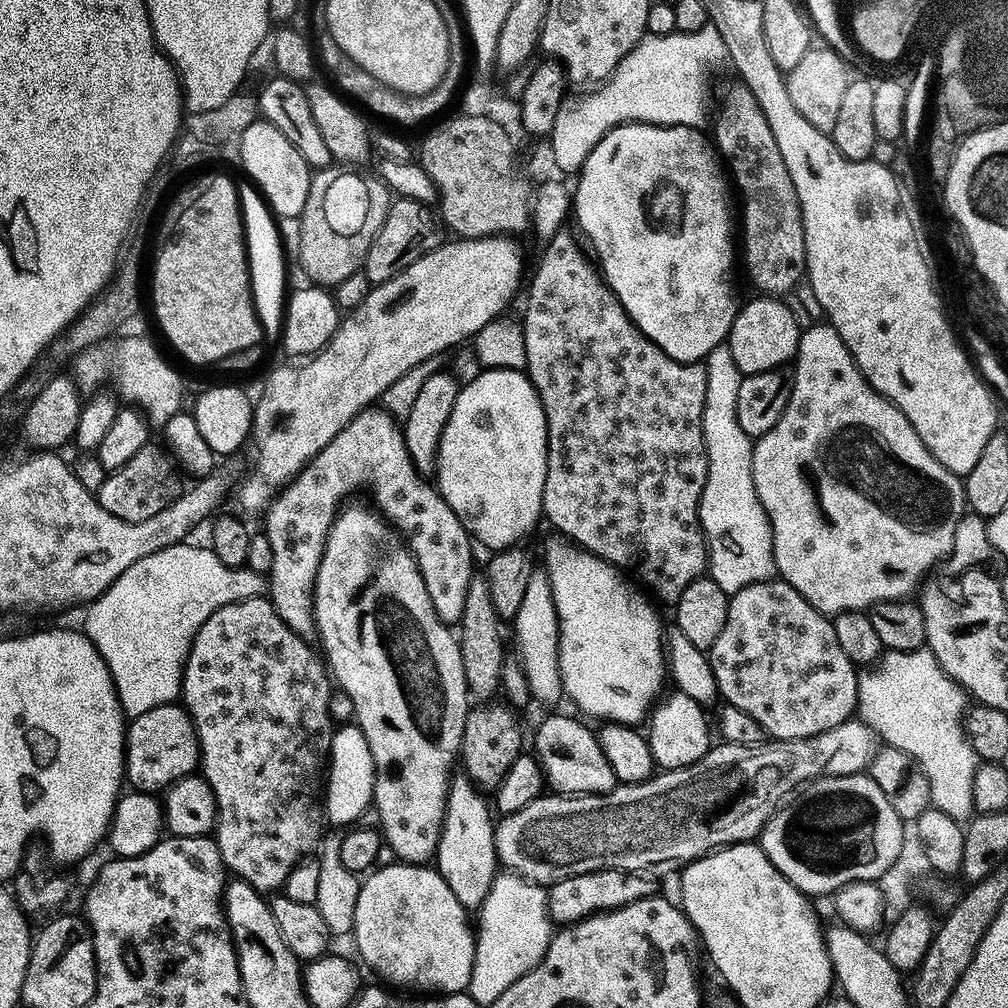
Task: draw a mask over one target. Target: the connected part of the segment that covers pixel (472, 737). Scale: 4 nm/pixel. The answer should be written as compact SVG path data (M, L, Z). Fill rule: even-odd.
M507 703L500 704L480 704L469 707L468 717L464 723L464 737L460 743L459 759L462 761L463 771L468 778L485 794L495 793L496 789L506 778L506 774L510 770L512 763L522 755L520 748L520 724L516 721L517 713L509 707Z

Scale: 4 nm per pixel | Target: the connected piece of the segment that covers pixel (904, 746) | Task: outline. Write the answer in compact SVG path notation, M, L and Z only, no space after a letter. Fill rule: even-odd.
M927 647L919 648L916 652L888 652L875 667L865 672L868 673L859 677L856 686L859 719L865 722L885 745L901 748L906 755L913 756L930 782L932 804L953 819L963 821L973 811L972 779L978 767L974 746L965 732L965 715L970 700L964 689L944 673L935 654Z

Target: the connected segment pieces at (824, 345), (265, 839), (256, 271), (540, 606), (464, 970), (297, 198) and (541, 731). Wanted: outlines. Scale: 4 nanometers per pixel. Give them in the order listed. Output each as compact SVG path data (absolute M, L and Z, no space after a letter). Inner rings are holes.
M823 323L812 324L809 328L807 325L800 333L800 346L794 357L796 368L794 367L792 397L782 418L778 418L774 430L770 430L753 443L752 477L760 505L764 507L764 513L772 525L772 552L776 556L776 572L787 584L792 584L794 590L801 592L818 611L835 614L868 610L885 600L911 597L911 592L916 587L921 587L920 579L928 571L931 573L943 556L945 559L951 553L956 527L960 517L966 512L966 497L961 477L942 466L938 458L934 458L934 454L924 445L914 426L904 417L904 413L864 379L864 373L856 367L851 352L831 323Z
M271 599L237 600L234 604L227 604L214 610L214 614L210 614L210 618L206 618L206 622L197 630L196 637L192 639L192 649L188 651L188 659L184 661L182 704L187 708L193 724L196 725L196 737L200 739L202 753L202 775L216 796L217 813L214 839L220 851L220 859L225 869L233 868L239 879L246 881L249 886L261 894L272 894L283 889L280 887L287 882L292 867L303 856L310 855L312 851L315 853L321 847L322 773L325 771L326 761L332 750L334 721L332 713L328 710L330 676L326 671L325 661L319 655L316 657L312 653L311 646L304 640L307 639L301 633L292 631L284 624L282 617L272 607Z
M241 183L238 191L240 193L240 215L244 221L244 243L248 254L252 303L256 306L256 316L260 319L263 335L279 337L286 319L284 248L280 245L280 232L276 229L275 222L272 221L273 213L266 203L265 197L264 200L260 197L261 189L255 183L247 183Z
M533 571L530 582L526 586L526 598L522 598L522 606L514 617L515 624L516 640L520 648L518 656L528 677L531 695L537 701L558 699L562 696L558 659L560 626L556 619L556 604L552 601L552 585L547 571Z
M390 862L381 865L380 869L377 867L374 871L371 871L364 879L361 881L357 892L355 893L355 900L357 906L354 908L354 920L353 928L351 930L351 939L356 939L356 948L360 951L360 956L381 976L384 981L389 985L401 984L401 989L412 990L408 988L424 988L425 993L428 994L447 994L449 992L463 992L467 989L470 978L472 977L472 967L474 966L474 958L476 957L476 938L474 935L473 925L468 925L468 916L464 911L466 911L465 905L461 903L458 897L454 894L452 888L446 885L445 879L440 876L433 867L427 865L415 865L406 864L403 862Z
M257 118L240 135L240 147L238 149L238 160L244 163L244 168L249 172L251 179L255 181L261 189L273 192L270 204L277 213L284 216L295 217L304 207L308 200L308 189L313 187L313 173L302 153L291 144L286 134L265 118Z
M548 716L537 726L536 752L547 783L551 787L553 784L556 787L553 789L561 793L603 794L617 787L616 775L606 754L600 749L597 733L568 716Z

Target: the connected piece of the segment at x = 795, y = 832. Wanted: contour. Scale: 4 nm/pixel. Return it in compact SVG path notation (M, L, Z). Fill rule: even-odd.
M824 774L819 779L809 780L799 789L800 794L800 809L797 810L796 816L800 820L804 820L804 825L801 826L798 821L792 820L788 824L788 829L784 832L784 816L783 811L777 810L772 813L768 818L768 823L764 825L759 837L758 843L760 849L765 852L770 858L770 862L777 868L787 880L809 898L817 898L816 896L824 896L829 894L835 894L840 891L841 888L846 887L847 884L853 884L859 880L866 880L869 882L879 881L880 876L886 870L889 870L890 866L894 865L895 859L898 858L899 850L902 849L903 838L903 826L905 821L900 819L898 814L894 814L894 806L888 801L888 796L882 794L882 790L878 786L878 782L874 782L871 776L867 774L856 774L860 776L836 776L837 774Z

